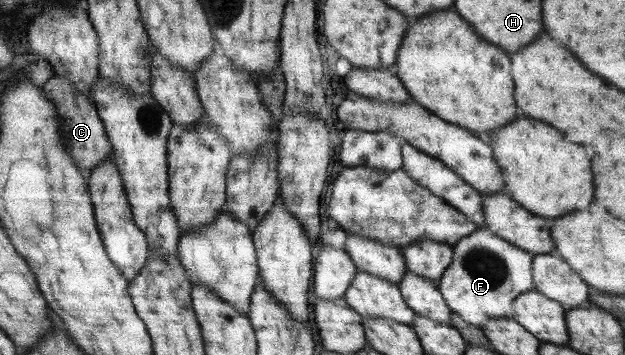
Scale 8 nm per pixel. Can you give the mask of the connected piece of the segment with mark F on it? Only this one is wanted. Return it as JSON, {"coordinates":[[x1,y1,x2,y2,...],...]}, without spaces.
{"coordinates":[[477,228,452,245,451,263,436,286,451,312,480,329,492,319,511,318,515,297,533,288,532,256,487,228]]}

